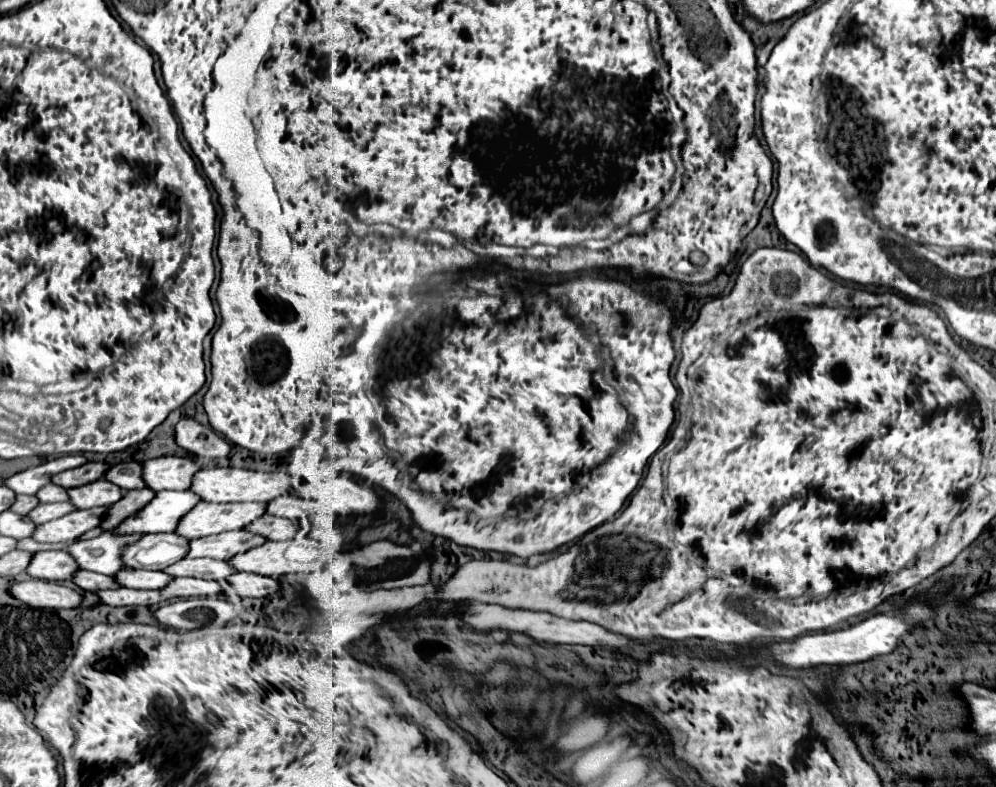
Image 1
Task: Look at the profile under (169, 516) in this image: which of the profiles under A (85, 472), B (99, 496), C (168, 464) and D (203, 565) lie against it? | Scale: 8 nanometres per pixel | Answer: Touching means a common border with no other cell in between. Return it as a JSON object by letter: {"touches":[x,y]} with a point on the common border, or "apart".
{"A":"apart","B":"apart","C":{"touches":[172,489]},"D":"apart"}

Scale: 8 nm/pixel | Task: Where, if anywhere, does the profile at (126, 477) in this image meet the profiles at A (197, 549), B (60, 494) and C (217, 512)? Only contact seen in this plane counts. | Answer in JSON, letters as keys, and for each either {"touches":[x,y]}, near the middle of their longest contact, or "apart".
{"A":"apart","B":"apart","C":"apart"}

